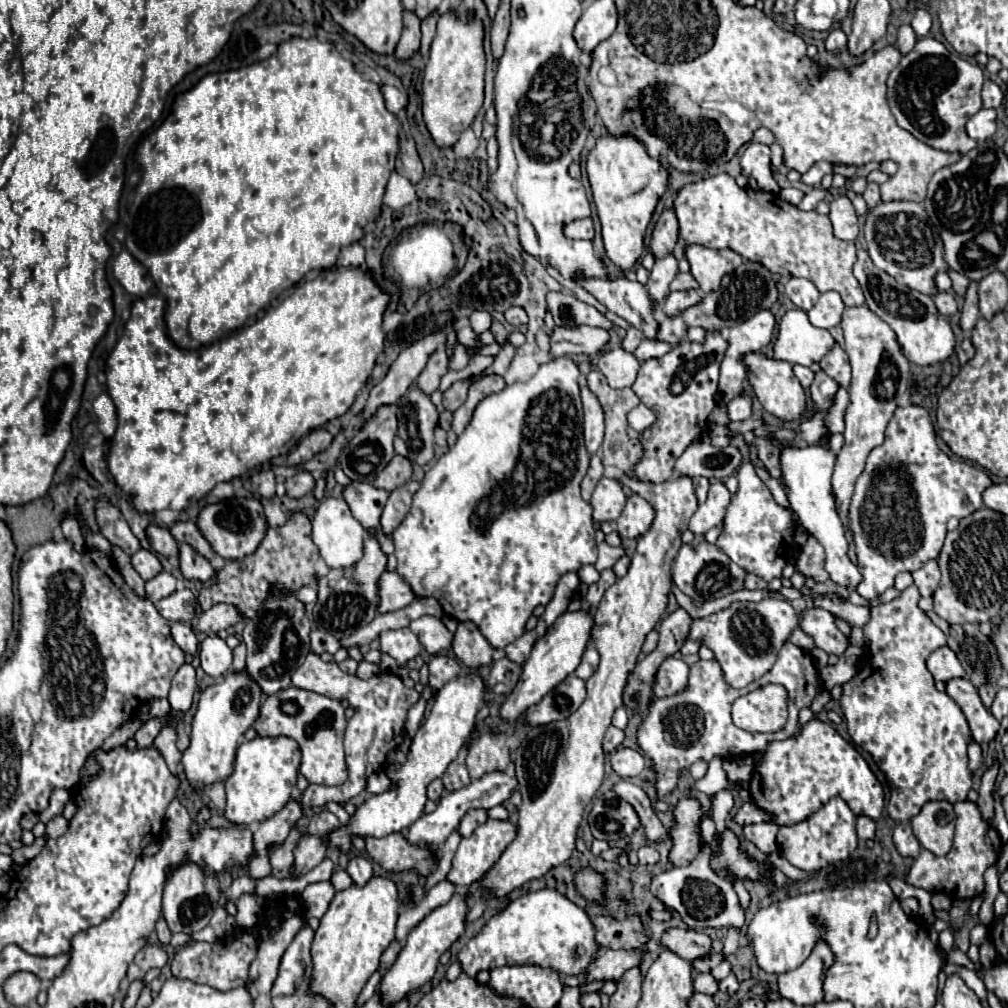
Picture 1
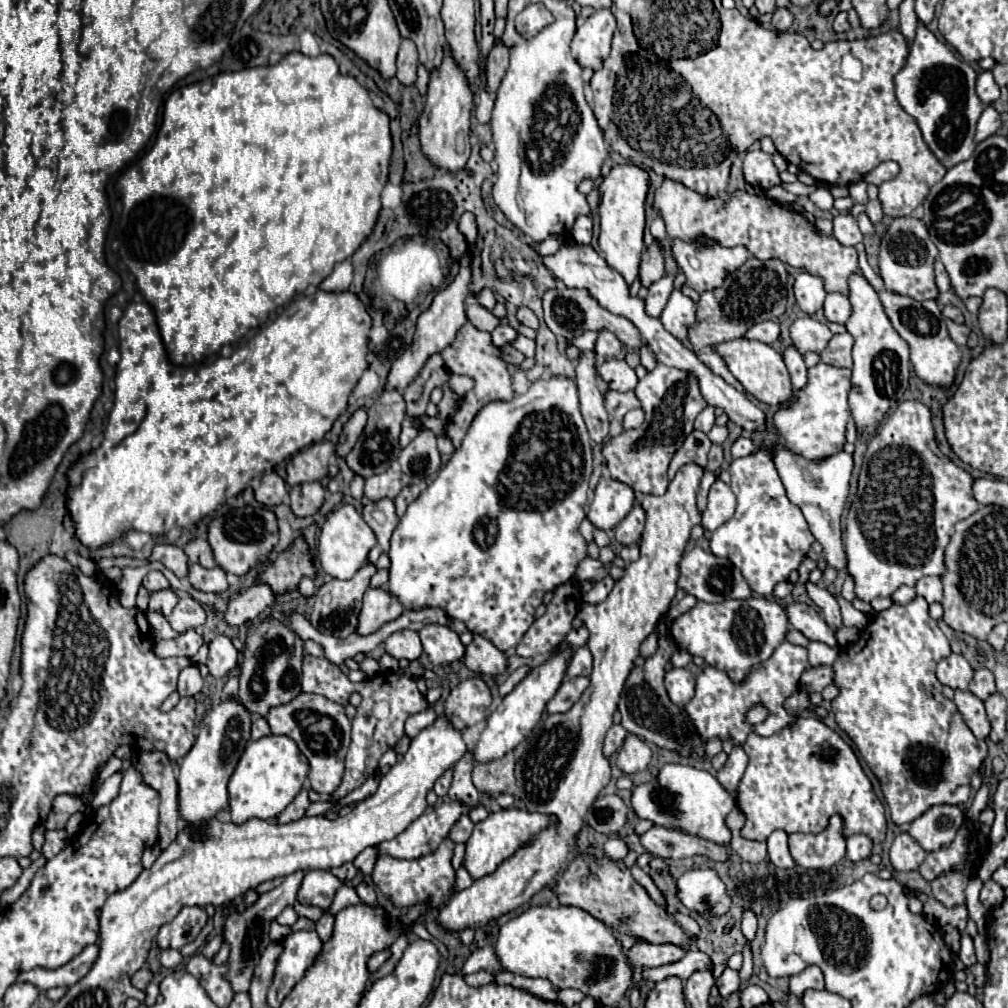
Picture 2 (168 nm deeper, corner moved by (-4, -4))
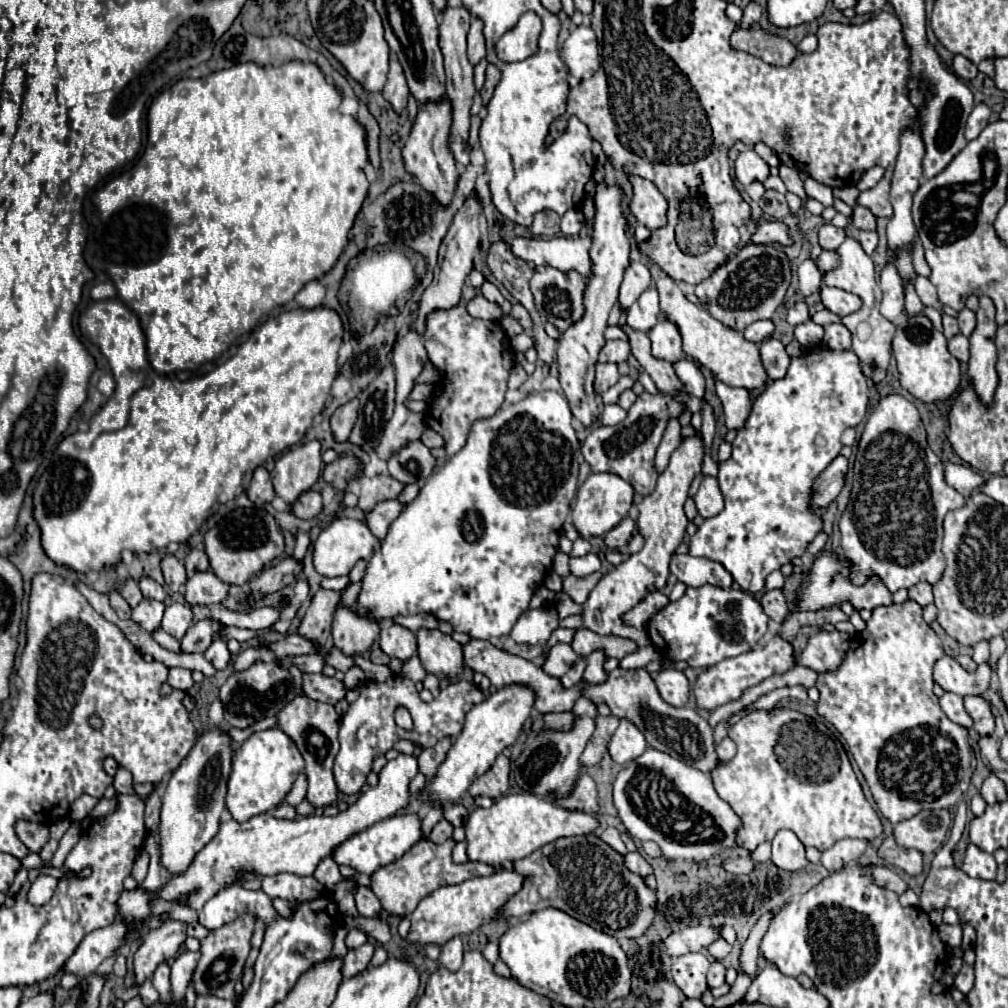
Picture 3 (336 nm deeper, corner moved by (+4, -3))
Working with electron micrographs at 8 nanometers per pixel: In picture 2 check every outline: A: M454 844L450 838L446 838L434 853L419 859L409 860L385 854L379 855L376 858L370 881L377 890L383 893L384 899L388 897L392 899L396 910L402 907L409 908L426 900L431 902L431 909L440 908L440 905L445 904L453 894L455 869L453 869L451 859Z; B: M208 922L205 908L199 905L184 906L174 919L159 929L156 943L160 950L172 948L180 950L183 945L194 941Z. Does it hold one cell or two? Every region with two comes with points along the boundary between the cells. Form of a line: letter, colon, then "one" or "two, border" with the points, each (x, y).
A: one
B: one

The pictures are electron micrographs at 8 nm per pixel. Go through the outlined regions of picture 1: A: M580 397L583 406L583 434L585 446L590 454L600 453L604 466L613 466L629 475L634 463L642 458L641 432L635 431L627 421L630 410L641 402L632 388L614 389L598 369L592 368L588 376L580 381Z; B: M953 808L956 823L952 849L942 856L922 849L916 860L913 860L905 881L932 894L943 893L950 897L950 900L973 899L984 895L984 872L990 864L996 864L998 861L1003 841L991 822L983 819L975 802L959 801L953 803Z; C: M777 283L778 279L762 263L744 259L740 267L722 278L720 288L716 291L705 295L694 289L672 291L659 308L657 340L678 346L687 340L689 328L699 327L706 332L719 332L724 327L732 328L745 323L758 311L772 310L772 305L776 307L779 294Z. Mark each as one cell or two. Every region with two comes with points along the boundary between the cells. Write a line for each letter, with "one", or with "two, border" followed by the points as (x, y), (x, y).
A: two, border (583, 379), (599, 402), (604, 416), (604, 435), (600, 452)
B: one
C: two, border (702, 295), (697, 302), (688, 306), (675, 317), (660, 313)

